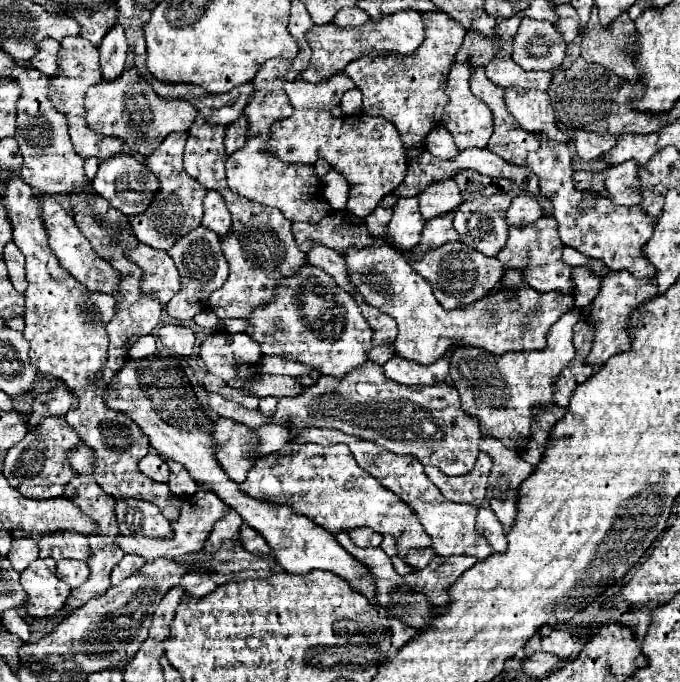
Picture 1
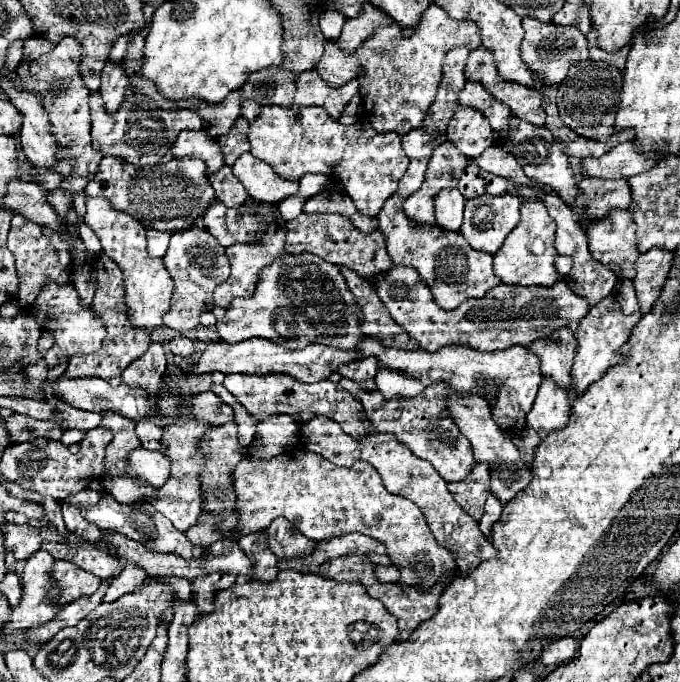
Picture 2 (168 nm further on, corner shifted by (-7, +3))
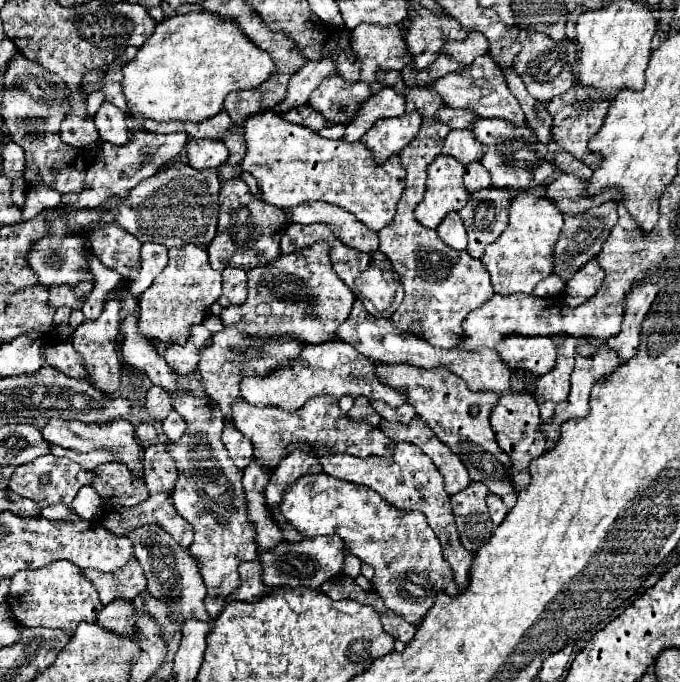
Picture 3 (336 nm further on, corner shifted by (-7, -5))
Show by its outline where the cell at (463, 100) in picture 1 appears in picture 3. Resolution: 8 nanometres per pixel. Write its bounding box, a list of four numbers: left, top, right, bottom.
[442,129,484,165]

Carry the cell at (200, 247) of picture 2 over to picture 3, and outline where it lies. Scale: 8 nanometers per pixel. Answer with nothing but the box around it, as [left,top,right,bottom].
[140,245,222,345]

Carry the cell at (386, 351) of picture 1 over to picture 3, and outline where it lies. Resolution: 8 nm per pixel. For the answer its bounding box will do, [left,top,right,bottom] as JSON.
[348,397,380,427]

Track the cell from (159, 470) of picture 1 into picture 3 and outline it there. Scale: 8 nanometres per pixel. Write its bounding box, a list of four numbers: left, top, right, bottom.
[92,463,150,507]

